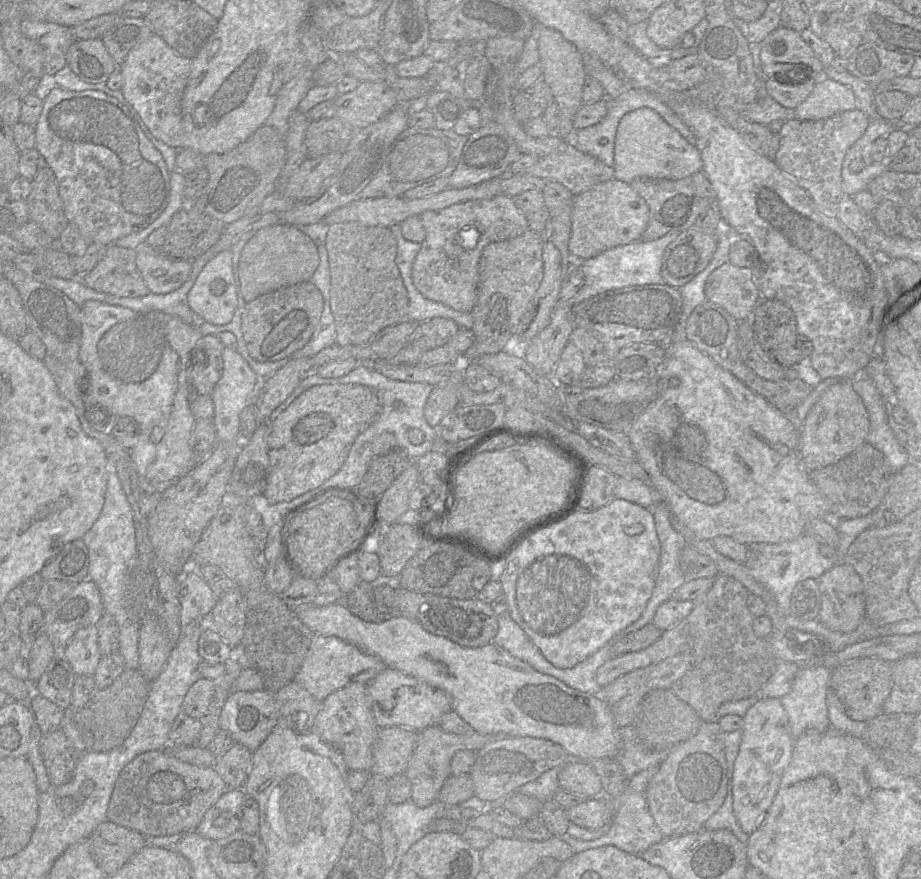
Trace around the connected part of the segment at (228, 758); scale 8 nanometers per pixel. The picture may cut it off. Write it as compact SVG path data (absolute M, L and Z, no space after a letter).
M234 743L213 766L229 788L243 789L253 765L253 753L246 746Z

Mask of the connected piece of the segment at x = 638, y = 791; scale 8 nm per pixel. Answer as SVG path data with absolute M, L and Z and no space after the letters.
M659 765L649 767L636 774L628 781L626 791L621 797L615 800L616 810L614 811L614 818L608 833L591 841L567 838L570 847L575 853L574 855L590 849L613 846L632 855L640 856L649 847L665 838L655 823L647 801L648 785L654 775L658 772L658 769Z

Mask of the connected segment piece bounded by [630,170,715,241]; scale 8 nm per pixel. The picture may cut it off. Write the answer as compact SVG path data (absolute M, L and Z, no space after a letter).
M702 170L680 180L639 178L630 185L649 208L648 224L641 237L644 241L653 241L671 231L693 227L696 219L715 201L713 187Z

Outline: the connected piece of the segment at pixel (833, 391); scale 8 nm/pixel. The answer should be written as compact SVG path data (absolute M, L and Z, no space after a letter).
M839 380L827 387L813 405L803 421L800 435L800 450L808 471L824 468L834 464L856 451L867 441L870 422L868 412L860 396L854 391L851 380Z

